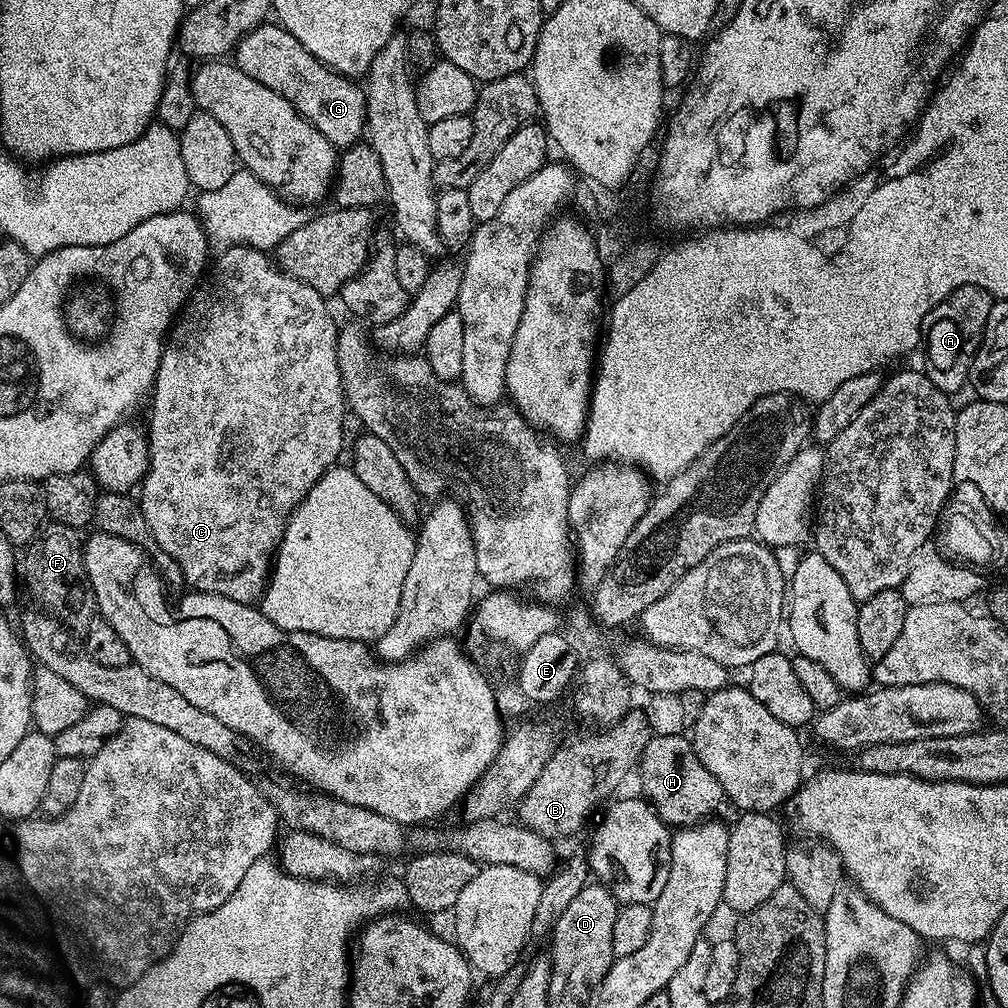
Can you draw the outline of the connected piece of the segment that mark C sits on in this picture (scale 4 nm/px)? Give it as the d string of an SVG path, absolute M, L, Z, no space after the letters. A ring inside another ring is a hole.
M243 244L237 248L225 248L217 256L220 257L217 260L215 257L210 271L201 279L196 291L189 296L187 304L181 308L180 314L176 317L164 346L164 353L160 359L158 374L156 375L156 387L150 393L152 417L149 418L148 424L146 423L146 431L148 433L148 472L144 475L144 479L139 485L138 499L142 514L146 514L146 522L150 526L150 532L154 534L158 546L162 546L162 550L166 550L166 554L170 554L170 558L174 558L174 562L180 567L180 576L182 580L188 583L188 586L191 586L197 592L217 592L234 602L255 605L263 597L264 590L268 586L276 550L280 547L280 540L284 536L284 531L288 525L288 519L292 517L292 512L300 505L302 498L306 498L306 494L312 489L314 482L318 482L318 478L322 478L322 474L339 461L336 459L339 458L340 451L343 448L345 451L346 448L346 440L344 444L344 412L346 416L346 401L344 398L342 378L340 377L338 358L336 357L338 324L332 321L332 316L328 313L329 301L321 296L318 290L314 290L306 282L294 278L289 272L277 266L274 263L273 257L267 251L259 248L248 248Z

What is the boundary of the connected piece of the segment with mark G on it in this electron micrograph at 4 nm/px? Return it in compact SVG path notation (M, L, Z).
M279 23L259 24L242 37L234 49L234 63L250 74L250 78L282 94L282 98L286 98L286 102L290 102L290 106L294 106L294 110L298 110L298 114L310 121L337 149L351 148L365 135L368 107L364 88L314 58L314 54L310 54L310 50L306 50L306 46Z

